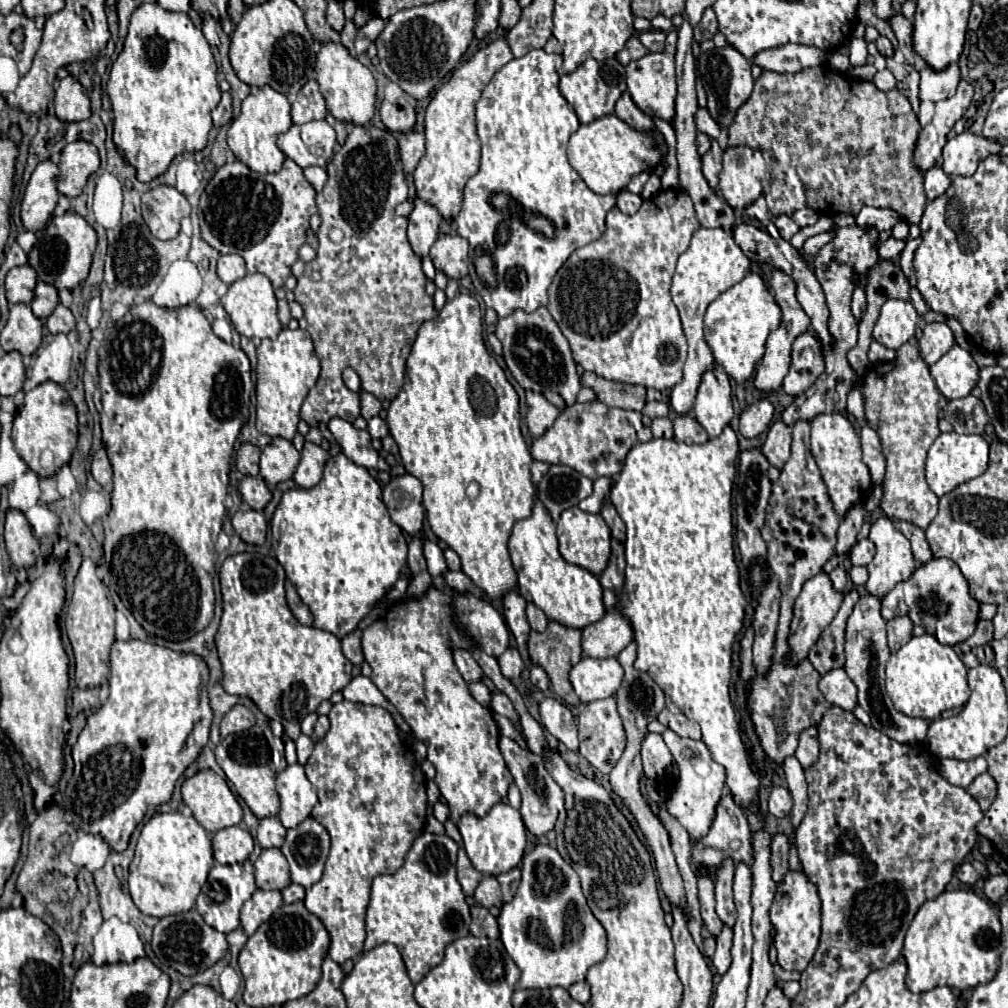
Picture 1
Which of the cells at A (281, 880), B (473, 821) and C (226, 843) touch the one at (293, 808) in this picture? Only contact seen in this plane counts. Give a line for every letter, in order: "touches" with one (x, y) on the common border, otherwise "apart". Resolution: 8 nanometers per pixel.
A: apart
B: apart
C: apart

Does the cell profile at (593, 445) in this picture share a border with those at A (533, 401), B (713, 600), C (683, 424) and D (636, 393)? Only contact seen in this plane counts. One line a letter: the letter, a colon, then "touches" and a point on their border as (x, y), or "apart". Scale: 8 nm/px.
A: touches (549, 427)
B: touches (621, 467)
C: apart
D: touches (609, 405)

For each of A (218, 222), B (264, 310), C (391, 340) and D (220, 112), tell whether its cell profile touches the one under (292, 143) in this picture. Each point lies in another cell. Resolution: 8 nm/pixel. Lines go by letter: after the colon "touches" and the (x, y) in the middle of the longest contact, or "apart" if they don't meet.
A: touches (295, 162)
B: apart
C: touches (331, 157)
D: apart

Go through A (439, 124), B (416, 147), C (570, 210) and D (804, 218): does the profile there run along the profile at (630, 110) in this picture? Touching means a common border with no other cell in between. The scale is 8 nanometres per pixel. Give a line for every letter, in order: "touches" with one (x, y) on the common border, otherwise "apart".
A: apart
B: apart
C: apart
D: apart

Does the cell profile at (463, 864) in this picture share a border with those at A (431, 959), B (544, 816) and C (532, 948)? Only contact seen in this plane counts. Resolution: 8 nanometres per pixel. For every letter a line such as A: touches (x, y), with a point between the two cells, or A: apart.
A: touches (456, 874)
B: apart
C: apart

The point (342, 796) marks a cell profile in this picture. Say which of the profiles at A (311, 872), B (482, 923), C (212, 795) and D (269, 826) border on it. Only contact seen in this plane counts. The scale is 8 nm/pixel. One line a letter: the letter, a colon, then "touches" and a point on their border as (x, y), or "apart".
A: touches (328, 852)
B: apart
C: apart
D: apart

